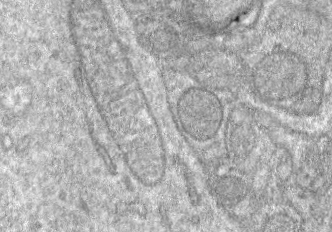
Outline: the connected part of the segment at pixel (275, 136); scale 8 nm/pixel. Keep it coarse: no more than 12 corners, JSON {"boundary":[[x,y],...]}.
{"boundary":[[274,123],[268,131],[285,148],[293,174],[299,172],[314,139]]}

